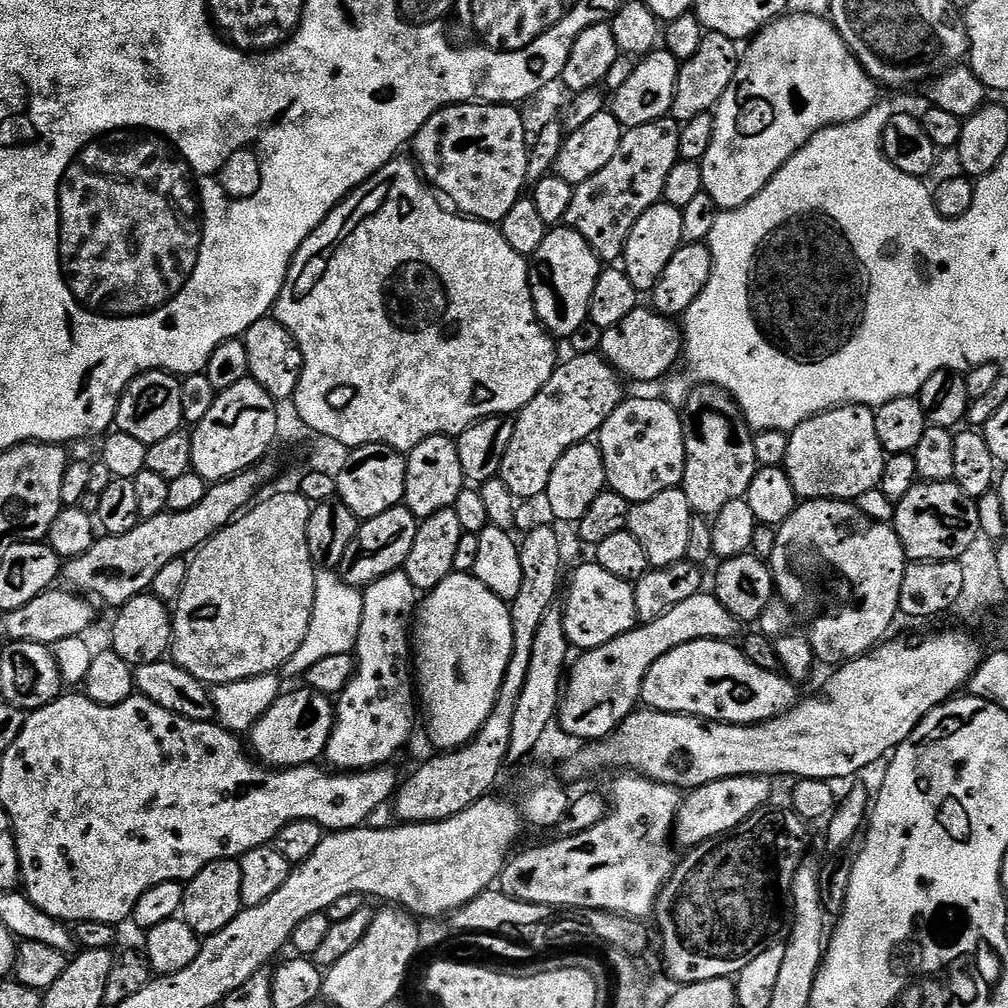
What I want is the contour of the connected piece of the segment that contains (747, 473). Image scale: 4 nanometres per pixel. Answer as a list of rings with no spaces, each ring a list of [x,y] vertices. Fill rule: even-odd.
[[[696,386],[686,396],[688,416],[684,420],[684,445],[686,470],[683,490],[693,513],[700,518],[718,515],[722,506],[743,500],[756,477],[757,462],[754,458],[754,435],[741,414],[735,400],[722,388]]]

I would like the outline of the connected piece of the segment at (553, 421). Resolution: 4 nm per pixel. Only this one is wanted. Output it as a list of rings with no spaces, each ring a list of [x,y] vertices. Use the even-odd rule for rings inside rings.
[[[591,352],[581,356],[573,355],[571,359],[557,366],[546,386],[542,386],[542,390],[534,394],[531,402],[521,408],[515,417],[514,434],[510,438],[510,446],[506,446],[498,478],[506,482],[506,486],[510,486],[512,493],[521,501],[532,500],[535,496],[543,497],[548,491],[550,474],[554,474],[554,466],[558,466],[558,458],[562,458],[570,446],[591,441],[599,433],[606,418],[610,418],[621,400],[625,399],[625,385],[620,373],[614,371],[603,356]]]

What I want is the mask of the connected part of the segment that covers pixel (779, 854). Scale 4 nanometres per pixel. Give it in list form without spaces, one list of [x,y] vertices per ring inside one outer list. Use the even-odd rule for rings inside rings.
[[[764,814],[757,815],[755,819],[742,822],[734,830],[730,830],[721,836],[710,838],[706,842],[696,845],[695,848],[689,848],[683,853],[682,859],[677,863],[672,876],[664,883],[664,889],[660,892],[660,897],[656,900],[654,917],[656,924],[660,927],[660,952],[664,955],[664,968],[670,975],[676,979],[677,985],[693,984],[694,982],[706,982],[710,978],[729,978],[735,977],[737,972],[742,970],[742,966],[747,966],[752,959],[758,958],[762,950],[766,950],[772,944],[777,943],[785,935],[786,921],[789,919],[790,912],[787,907],[780,908],[776,901],[776,896],[791,893],[794,874],[798,870],[800,861],[806,855],[804,844],[796,836],[791,836],[788,832],[783,832],[780,828],[772,828],[770,821],[764,817]]]

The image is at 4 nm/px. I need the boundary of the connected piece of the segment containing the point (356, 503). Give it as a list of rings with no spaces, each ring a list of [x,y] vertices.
[[[367,444],[361,448],[353,448],[347,453],[348,461],[335,473],[338,498],[352,511],[357,521],[378,518],[378,514],[386,514],[386,510],[401,507],[406,490],[405,453],[385,444]]]

